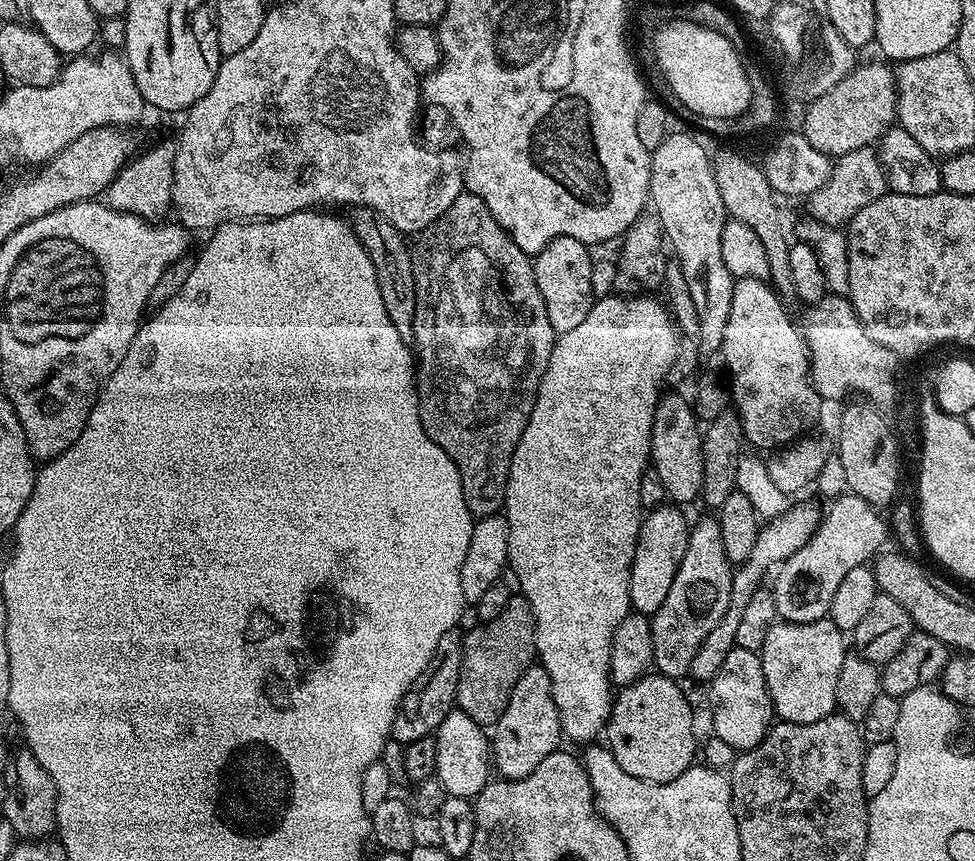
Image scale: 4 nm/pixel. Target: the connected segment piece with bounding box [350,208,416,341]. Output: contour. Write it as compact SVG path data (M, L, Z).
M356 208L350 216L352 232L366 250L378 278L378 290L382 293L382 302L386 305L386 314L394 322L394 330L406 341L411 341L414 330L414 310L416 309L416 287L414 286L414 266L412 252L404 245L405 237L382 214L372 208Z

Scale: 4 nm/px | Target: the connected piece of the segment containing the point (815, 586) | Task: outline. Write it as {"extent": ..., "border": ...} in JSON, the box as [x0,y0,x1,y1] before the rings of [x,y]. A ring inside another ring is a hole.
{"extent":[772,493,888,624],"border":[[[844,493],[835,497],[829,504],[830,508],[823,513],[819,526],[810,542],[795,551],[790,558],[779,565],[777,574],[772,585],[772,593],[775,598],[776,614],[781,621],[790,624],[809,624],[815,620],[823,620],[828,615],[830,602],[833,601],[834,593],[838,590],[839,583],[846,578],[850,570],[863,567],[869,563],[884,547],[888,539],[888,526],[880,518],[881,513],[872,507],[865,499],[852,493]]]}

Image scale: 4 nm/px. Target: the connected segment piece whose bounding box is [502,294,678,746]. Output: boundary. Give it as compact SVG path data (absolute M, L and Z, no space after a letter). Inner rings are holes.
M609 294L600 299L597 299L593 303L589 313L586 314L586 318L574 330L569 330L566 333L557 335L555 344L548 349L548 361L546 362L546 370L542 374L540 379L540 385L538 386L538 394L536 395L536 401L534 402L534 410L530 414L530 418L526 422L526 430L522 430L522 438L518 442L518 446L514 450L514 458L510 462L510 474L508 475L508 485L506 486L506 494L504 495L504 506L502 509L502 515L508 520L510 526L510 538L508 539L508 563L510 565L510 572L516 575L516 580L520 583L519 591L525 596L530 602L530 606L534 610L534 618L536 619L536 655L538 657L539 667L546 670L546 674L550 674L550 690L552 691L552 697L554 698L554 706L558 710L558 718L560 719L560 731L563 739L573 740L574 743L580 744L579 746L587 746L597 739L596 736L605 731L608 726L608 719L612 713L612 702L614 699L614 685L608 678L608 671L610 670L610 642L614 638L614 630L618 630L618 622L622 622L622 618L626 618L632 608L630 602L630 594L628 593L628 583L630 582L630 574L632 573L632 563L634 562L634 550L636 549L636 543L638 542L638 534L640 533L640 521L642 519L642 509L640 506L640 483L642 482L642 474L650 466L650 457L652 455L652 427L654 426L654 410L656 404L659 402L662 395L662 385L665 383L668 368L674 362L676 357L676 350L678 347L678 329L673 323L672 313L669 312L668 308L659 300L656 301L655 295L643 294L643 295L619 295Z

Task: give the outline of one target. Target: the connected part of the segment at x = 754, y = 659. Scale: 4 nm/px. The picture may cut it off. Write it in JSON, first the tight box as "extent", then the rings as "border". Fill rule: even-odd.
{"extent":[710,648,774,753],"border":[[[732,648],[730,654],[726,654],[726,659],[718,669],[718,674],[714,674],[710,688],[712,688],[712,728],[716,731],[717,738],[726,747],[736,748],[737,753],[749,752],[754,746],[761,744],[765,734],[774,723],[774,713],[770,690],[766,686],[766,674],[762,674],[759,652],[745,648]]]}

